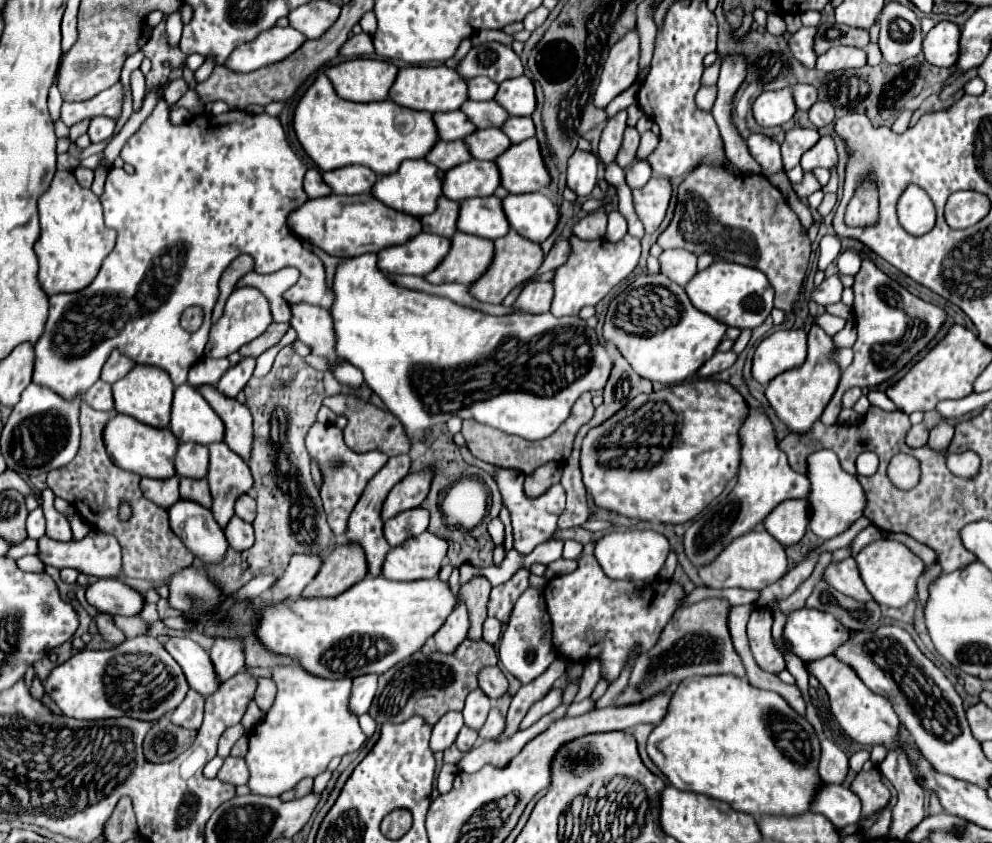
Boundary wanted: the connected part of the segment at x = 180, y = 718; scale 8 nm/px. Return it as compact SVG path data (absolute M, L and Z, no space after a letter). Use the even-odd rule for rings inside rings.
M191 689L181 701L181 705L171 713L171 721L187 729L199 729L203 721L203 705L205 705L205 697Z

